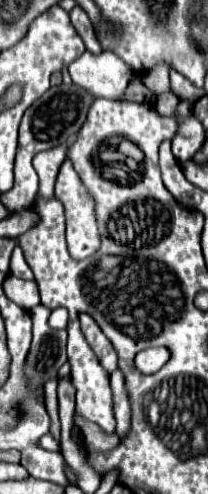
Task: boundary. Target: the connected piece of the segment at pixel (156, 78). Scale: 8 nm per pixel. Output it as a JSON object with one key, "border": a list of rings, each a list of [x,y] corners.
{"border":[[[159,63],[155,69],[145,73],[143,83],[147,83],[147,87],[151,89],[153,95],[169,91],[169,69],[167,69],[167,65]]]}

